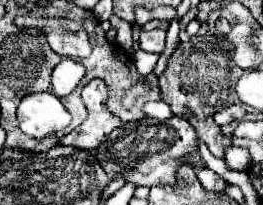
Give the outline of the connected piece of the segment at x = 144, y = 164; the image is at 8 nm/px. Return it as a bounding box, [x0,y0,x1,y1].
[96,116,204,186]

